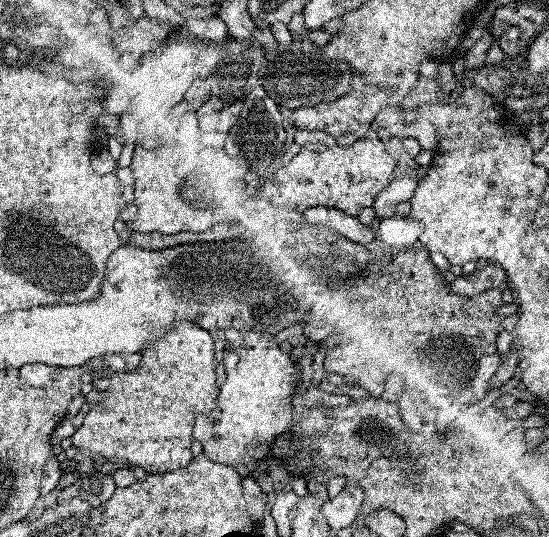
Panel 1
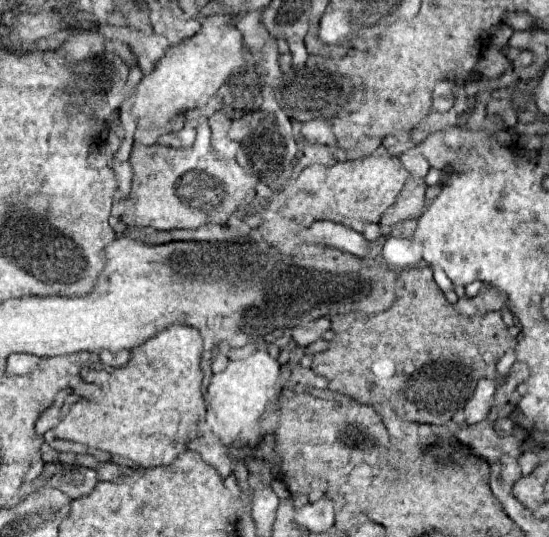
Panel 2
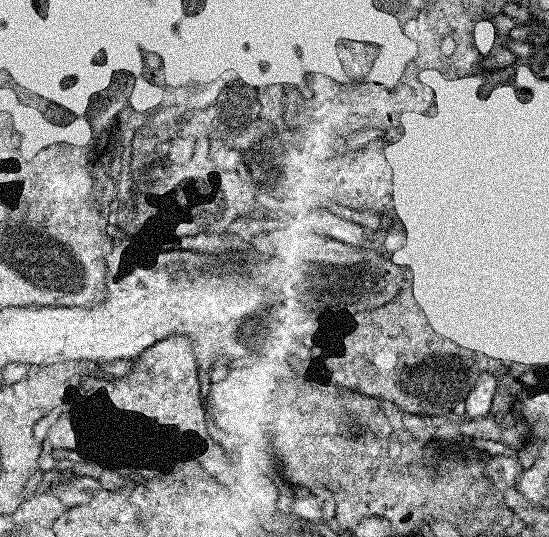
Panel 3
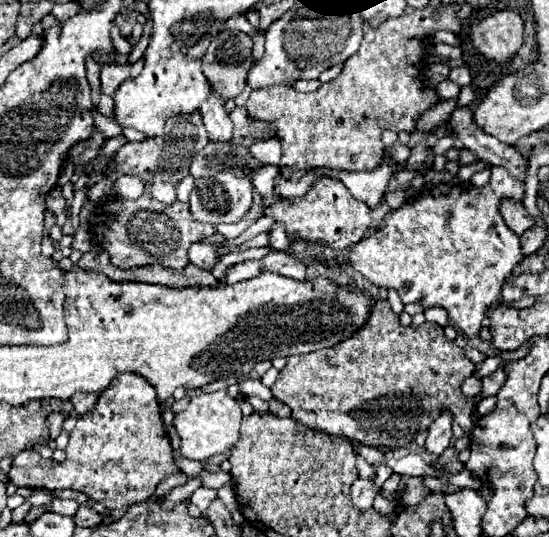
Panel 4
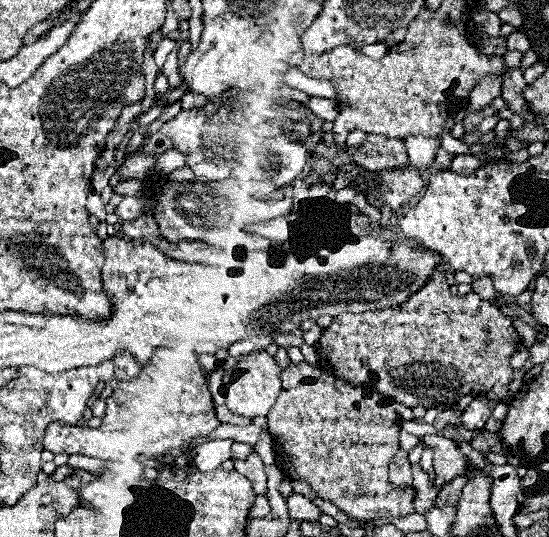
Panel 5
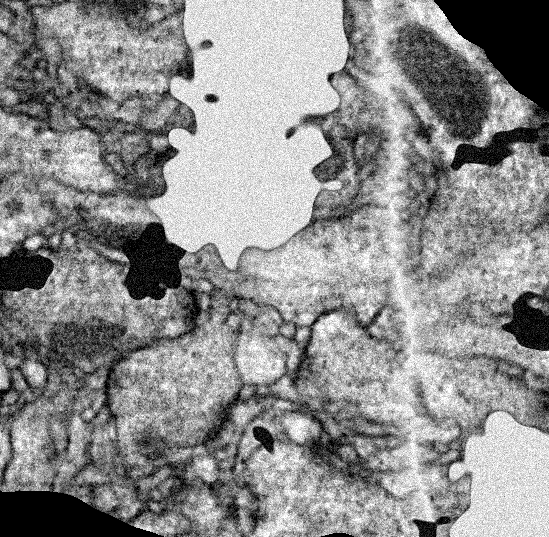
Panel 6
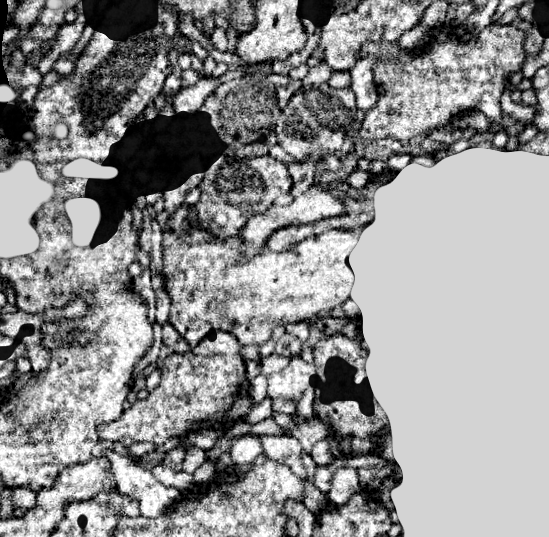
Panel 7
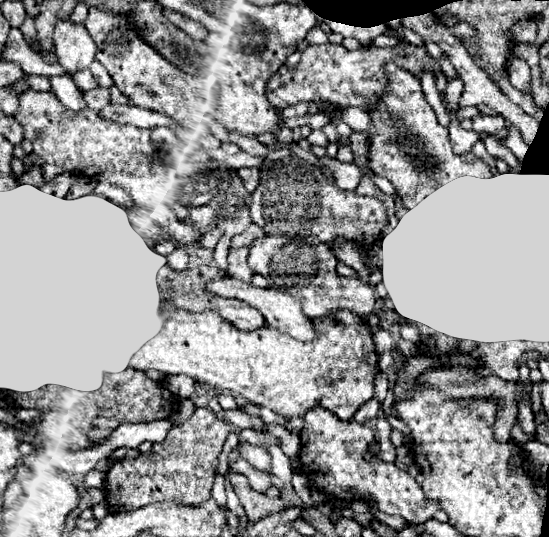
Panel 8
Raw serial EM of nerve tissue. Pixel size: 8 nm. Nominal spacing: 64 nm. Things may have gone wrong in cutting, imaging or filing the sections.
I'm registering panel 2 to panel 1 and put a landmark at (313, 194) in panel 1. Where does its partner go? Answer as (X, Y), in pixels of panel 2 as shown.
(320, 208)

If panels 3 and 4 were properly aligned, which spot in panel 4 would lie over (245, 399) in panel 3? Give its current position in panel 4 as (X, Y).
(203, 425)

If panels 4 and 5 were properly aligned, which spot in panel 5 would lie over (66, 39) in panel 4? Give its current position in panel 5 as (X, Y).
(121, 5)

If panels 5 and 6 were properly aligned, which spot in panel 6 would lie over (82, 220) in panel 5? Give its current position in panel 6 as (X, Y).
(437, 206)

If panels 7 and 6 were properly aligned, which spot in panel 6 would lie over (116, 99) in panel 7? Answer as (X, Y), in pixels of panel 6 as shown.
(444, 104)

